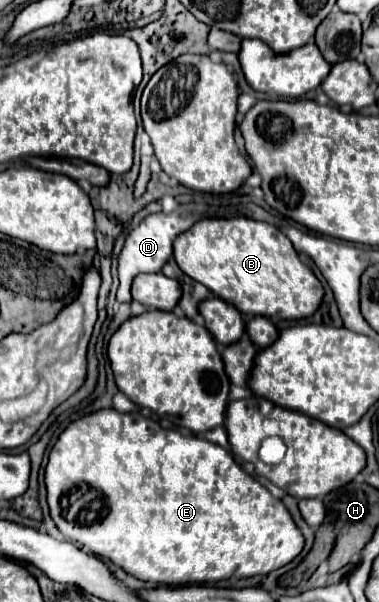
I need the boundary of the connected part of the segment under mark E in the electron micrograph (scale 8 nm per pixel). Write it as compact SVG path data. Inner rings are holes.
M101 409L97 413L85 415L77 421L73 421L57 439L49 453L49 461L45 467L45 487L47 487L47 505L51 511L51 519L55 521L57 529L81 545L81 549L99 555L103 559L109 559L129 575L141 579L141 581L151 581L159 585L187 585L187 583L207 583L207 581L221 581L229 577L253 577L253 575L265 575L273 569L279 569L293 561L305 541L297 525L293 523L289 511L285 505L275 499L257 479L247 475L241 465L233 459L233 455L205 439L199 437L183 437L179 431L173 429L163 429L159 423L141 417L139 413L117 413L115 409Z

